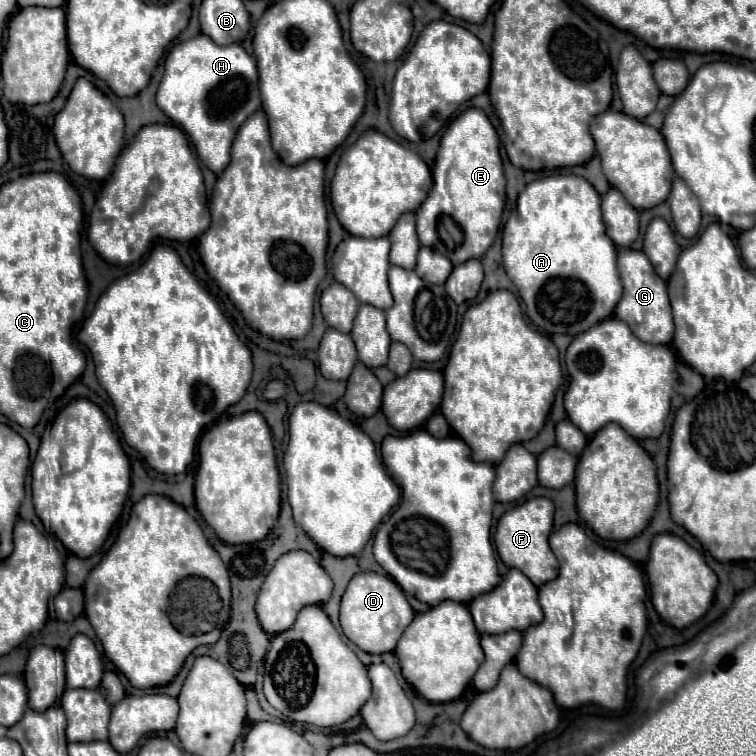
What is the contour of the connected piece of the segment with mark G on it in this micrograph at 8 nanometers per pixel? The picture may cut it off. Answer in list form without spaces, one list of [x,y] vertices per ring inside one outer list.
[[[619,250],[617,266],[623,282],[623,298],[615,308],[615,316],[623,320],[639,340],[647,344],[669,344],[673,340],[673,316],[665,282],[655,274],[651,262],[641,250]]]

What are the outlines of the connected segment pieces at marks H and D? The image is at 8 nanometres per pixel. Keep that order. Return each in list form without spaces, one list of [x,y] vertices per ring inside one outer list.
[[[195,36],[171,48],[157,90],[157,106],[185,130],[203,164],[215,174],[231,160],[231,142],[239,126],[261,106],[255,60],[241,44],[217,46],[209,36]]]
[[[375,572],[355,574],[341,598],[341,628],[343,634],[367,654],[393,652],[399,636],[411,624],[415,612],[407,602],[403,590],[389,576]]]

